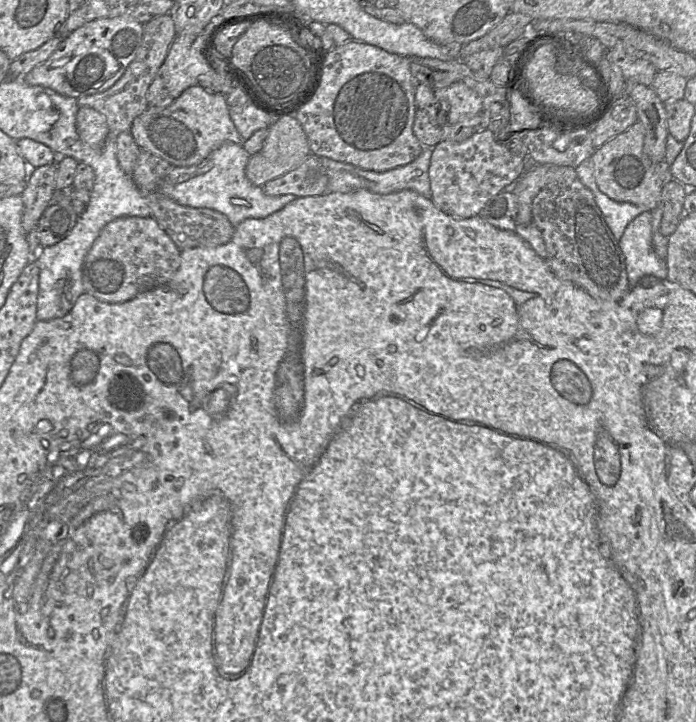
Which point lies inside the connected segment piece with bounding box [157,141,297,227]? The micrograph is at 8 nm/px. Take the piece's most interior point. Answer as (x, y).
(219, 182)

